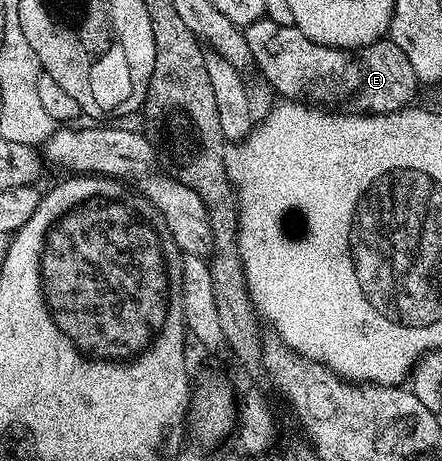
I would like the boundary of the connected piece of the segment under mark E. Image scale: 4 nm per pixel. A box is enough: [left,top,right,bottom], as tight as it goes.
[245,16,421,114]

